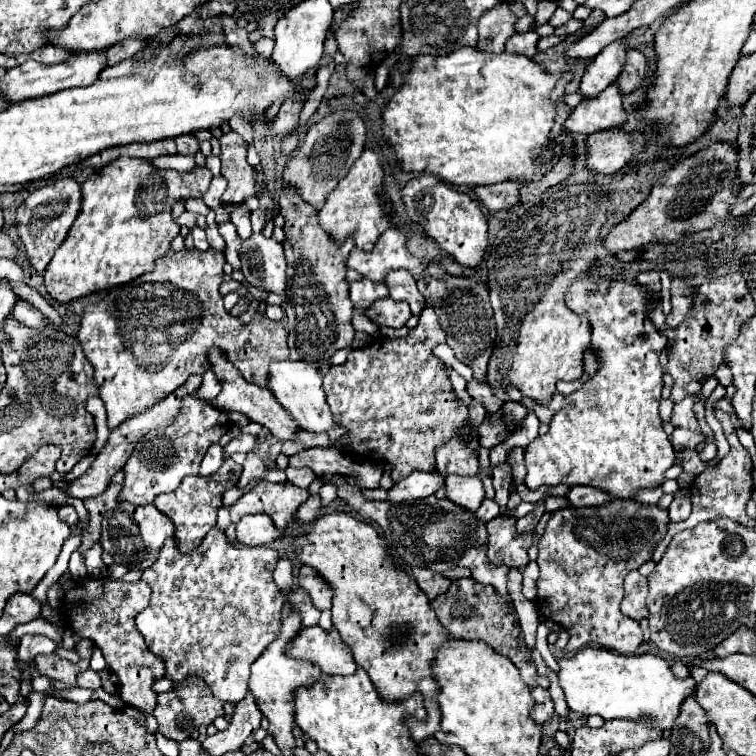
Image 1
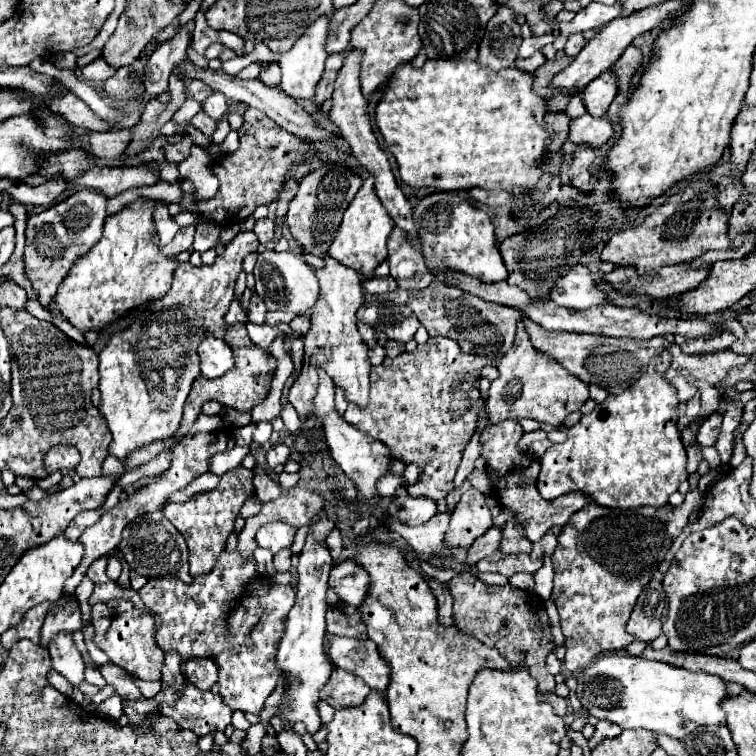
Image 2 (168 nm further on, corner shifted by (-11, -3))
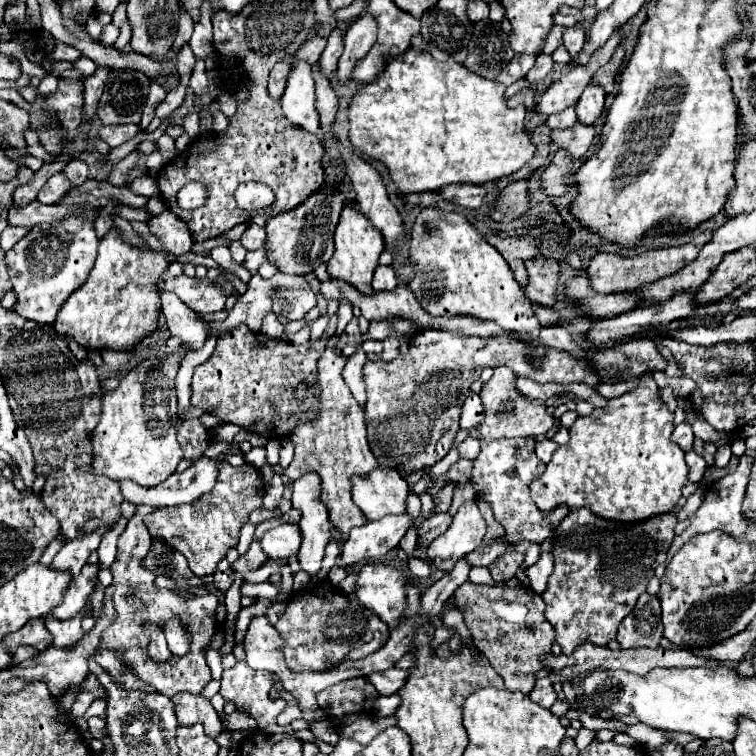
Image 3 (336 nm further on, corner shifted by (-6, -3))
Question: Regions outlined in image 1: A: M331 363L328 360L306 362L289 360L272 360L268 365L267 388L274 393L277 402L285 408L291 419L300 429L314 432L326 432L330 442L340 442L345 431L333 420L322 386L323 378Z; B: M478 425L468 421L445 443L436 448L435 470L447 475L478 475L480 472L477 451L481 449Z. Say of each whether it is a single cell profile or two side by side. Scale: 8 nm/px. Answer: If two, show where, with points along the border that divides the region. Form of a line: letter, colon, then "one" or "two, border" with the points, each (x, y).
A: one
B: one

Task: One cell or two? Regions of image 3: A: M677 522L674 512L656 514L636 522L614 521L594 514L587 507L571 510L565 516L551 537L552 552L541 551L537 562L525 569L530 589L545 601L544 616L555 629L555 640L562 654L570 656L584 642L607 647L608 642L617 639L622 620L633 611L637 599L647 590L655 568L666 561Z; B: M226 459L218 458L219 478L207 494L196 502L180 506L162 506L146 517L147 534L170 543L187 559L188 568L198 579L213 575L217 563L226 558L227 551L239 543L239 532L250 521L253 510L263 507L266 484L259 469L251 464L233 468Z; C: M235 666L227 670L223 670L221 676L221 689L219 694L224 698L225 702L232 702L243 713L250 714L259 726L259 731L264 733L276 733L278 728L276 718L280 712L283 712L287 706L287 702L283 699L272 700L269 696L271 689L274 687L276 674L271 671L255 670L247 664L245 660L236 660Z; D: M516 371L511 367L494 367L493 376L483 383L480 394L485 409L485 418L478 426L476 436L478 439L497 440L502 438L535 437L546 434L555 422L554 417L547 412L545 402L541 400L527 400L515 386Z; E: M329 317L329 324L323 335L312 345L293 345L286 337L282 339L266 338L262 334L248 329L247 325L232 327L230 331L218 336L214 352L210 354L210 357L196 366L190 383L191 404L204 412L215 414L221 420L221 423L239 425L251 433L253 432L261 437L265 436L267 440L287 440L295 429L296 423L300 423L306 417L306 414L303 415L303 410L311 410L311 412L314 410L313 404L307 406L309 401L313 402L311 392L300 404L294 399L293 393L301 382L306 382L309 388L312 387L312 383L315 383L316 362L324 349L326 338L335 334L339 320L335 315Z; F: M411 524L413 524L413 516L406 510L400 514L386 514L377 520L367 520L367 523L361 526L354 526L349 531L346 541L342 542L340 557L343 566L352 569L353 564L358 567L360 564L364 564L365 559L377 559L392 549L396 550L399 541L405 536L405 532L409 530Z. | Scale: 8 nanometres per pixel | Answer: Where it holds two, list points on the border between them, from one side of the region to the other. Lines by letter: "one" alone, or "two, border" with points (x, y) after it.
A: two, border (552, 552), (553, 567), (546, 581), (546, 586), (540, 594)
B: one
C: one
D: one
E: one
F: one

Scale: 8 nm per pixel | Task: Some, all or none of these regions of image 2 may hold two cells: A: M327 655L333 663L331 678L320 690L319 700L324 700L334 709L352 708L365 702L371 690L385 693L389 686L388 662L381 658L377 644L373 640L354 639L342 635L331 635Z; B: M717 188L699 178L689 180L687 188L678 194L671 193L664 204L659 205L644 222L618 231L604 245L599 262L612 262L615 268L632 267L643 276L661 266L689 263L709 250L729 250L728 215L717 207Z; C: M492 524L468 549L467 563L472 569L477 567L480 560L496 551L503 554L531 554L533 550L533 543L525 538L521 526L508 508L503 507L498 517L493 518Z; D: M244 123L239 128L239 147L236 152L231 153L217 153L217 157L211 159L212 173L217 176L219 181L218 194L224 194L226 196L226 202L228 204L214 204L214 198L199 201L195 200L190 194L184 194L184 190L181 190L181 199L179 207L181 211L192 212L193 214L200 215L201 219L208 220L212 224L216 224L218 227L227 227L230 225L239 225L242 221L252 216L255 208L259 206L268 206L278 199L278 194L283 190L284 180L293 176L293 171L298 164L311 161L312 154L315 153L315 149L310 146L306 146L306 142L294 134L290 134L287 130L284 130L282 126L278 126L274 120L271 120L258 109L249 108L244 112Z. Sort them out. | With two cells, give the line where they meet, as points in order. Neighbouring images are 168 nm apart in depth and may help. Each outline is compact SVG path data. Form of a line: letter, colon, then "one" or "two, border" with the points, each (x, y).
A: two, border (333, 667), (337, 666), (353, 673), (371, 689)
B: one
C: two, border (493, 525), (497, 526), (500, 531), (497, 550)
D: one

